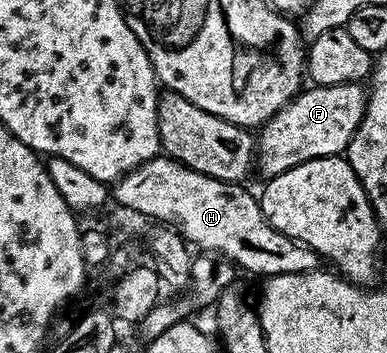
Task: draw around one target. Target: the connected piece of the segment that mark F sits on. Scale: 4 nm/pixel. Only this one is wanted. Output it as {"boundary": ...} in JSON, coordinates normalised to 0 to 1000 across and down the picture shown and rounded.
{"boundary":[[[935,235],[786,246],[667,365],[664,487],[698,504],[778,459],[894,433],[946,309],[948,261]]]}

